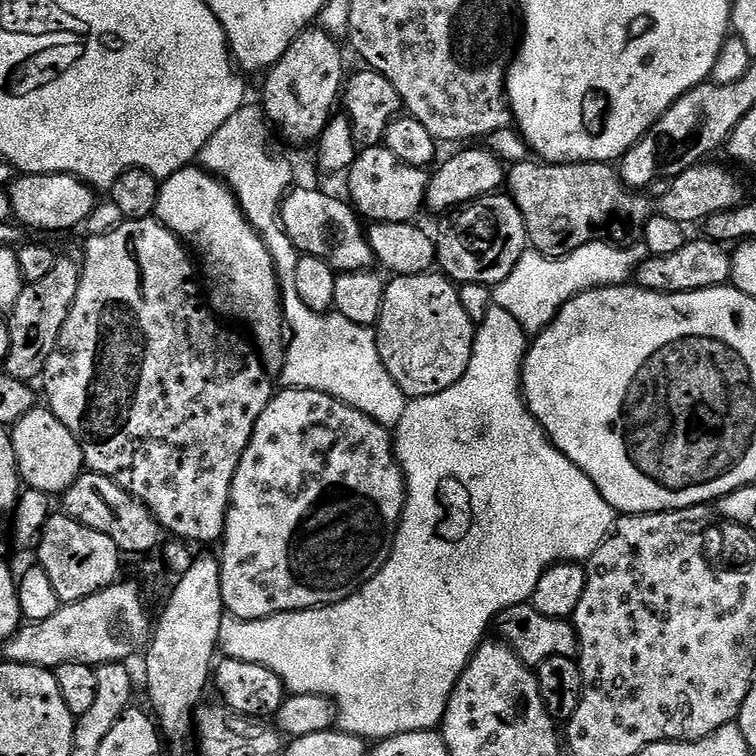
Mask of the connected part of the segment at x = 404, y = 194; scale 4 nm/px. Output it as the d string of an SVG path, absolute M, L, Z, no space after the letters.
M361 148L346 173L347 199L365 221L372 224L406 224L415 221L428 198L429 173L402 162L388 148Z

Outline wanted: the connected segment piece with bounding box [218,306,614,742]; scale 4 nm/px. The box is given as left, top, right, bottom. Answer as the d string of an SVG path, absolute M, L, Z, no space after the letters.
M493 306L486 314L486 318L480 323L476 329L476 337L472 343L472 353L470 354L470 366L466 366L466 374L462 378L458 378L458 382L454 382L454 386L450 386L450 390L442 390L442 394L434 394L433 396L417 396L409 399L406 410L402 414L402 418L396 423L394 429L394 451L396 453L396 461L400 463L400 469L404 471L404 479L406 481L406 499L404 501L404 513L400 519L400 525L396 531L396 537L392 543L392 552L388 555L387 562L382 566L382 570L378 570L378 574L374 574L374 578L370 578L370 582L366 582L356 593L350 598L346 598L337 604L330 604L326 608L307 608L304 612L279 612L277 616L267 616L265 620L238 620L235 616L225 615L222 622L222 630L220 631L219 651L223 653L229 660L241 660L242 662L254 662L258 666L266 666L270 670L274 670L274 674L278 674L278 678L284 683L285 689L289 693L301 696L302 694L314 694L315 696L328 696L336 703L336 711L338 713L338 724L343 731L354 734L355 736L363 736L365 741L379 742L397 736L398 734L406 734L407 732L427 732L435 729L437 725L444 719L444 711L448 705L450 694L454 690L454 686L458 682L458 678L462 674L462 670L466 670L466 666L470 662L470 658L475 654L477 648L485 643L487 632L490 632L490 625L495 621L496 615L503 610L515 604L527 604L532 599L534 590L538 586L538 582L542 578L542 574L547 572L557 562L587 562L598 550L598 546L602 546L604 539L608 537L614 527L614 510L606 502L606 498L602 498L602 494L594 486L594 482L578 467L574 462L570 462L570 458L563 456L558 449L549 440L544 428L532 416L528 404L522 395L522 373L524 370L524 357L528 355L530 347L529 333L524 331L522 326L518 326L518 318L513 318L509 312L501 308Z

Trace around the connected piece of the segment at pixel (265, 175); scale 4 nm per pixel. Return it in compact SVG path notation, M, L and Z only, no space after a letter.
M245 103L243 108L230 114L230 118L222 122L214 138L210 138L206 146L202 146L198 164L203 171L215 174L232 189L244 216L253 226L258 226L276 264L292 266L298 259L298 253L280 227L279 221L282 199L294 184L292 164L280 156L275 156L268 149L268 128L270 129L270 121L264 115L263 107L259 103Z

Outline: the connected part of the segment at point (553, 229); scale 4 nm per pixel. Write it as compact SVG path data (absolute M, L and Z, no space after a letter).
M529 158L511 165L510 188L511 184L510 195L520 207L528 231L528 243L544 256L565 256L578 250L578 246L593 244L596 240L617 246L639 244L644 235L646 222L654 214L651 202L644 197L644 194L637 194L629 188L611 163L550 164Z

